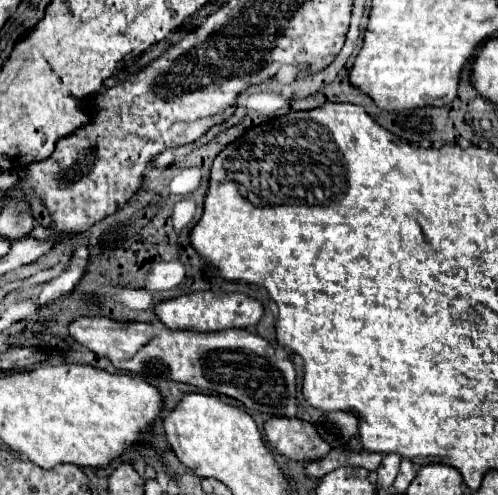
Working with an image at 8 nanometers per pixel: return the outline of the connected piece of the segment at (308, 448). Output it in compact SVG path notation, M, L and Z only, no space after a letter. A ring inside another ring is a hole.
M270 418L264 424L264 432L268 442L290 460L314 462L330 452L330 444L320 438L316 428L298 418Z

